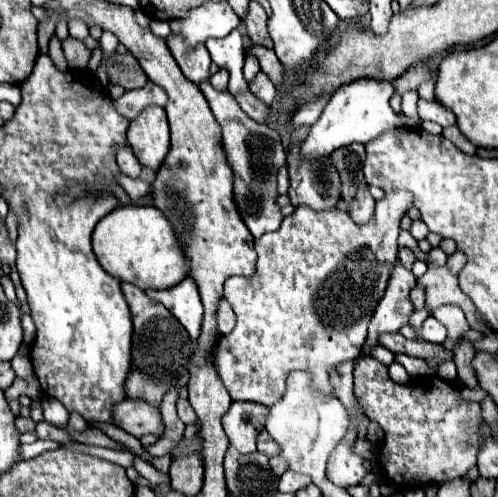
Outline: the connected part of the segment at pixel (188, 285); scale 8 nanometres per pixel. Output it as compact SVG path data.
M189 277L171 289L161 289L161 291L151 289L147 291L147 295L163 303L177 317L177 321L187 329L191 341L199 337L203 321L203 305L199 291L195 289L195 283Z

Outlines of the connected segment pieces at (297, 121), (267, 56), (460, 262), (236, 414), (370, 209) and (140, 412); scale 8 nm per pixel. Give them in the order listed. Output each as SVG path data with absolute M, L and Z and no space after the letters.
M321 95L321 97L317 97L315 101L301 105L301 107L295 111L295 115L293 115L293 127L313 125L313 123L319 119L319 115L321 115L323 107L327 105L329 97L331 97L331 95Z
M254 45L254 47L246 49L244 53L245 55L255 55L261 64L262 71L264 71L269 76L273 84L276 87L280 87L282 85L283 67L273 49Z
M455 251L455 253L447 259L447 267L449 267L449 271L451 271L451 273L455 273L455 275L457 275L457 273L463 269L465 261L467 261L467 257L465 257L461 251Z
M233 401L229 411L223 415L223 429L229 441L241 451L255 451L255 439L263 431L263 421L267 417L267 407L251 401Z
M361 185L355 201L351 203L349 215L351 215L351 219L353 219L355 223L363 225L363 223L367 223L367 221L373 217L373 213L375 213L375 199L371 197L367 185Z
M123 399L121 403L113 405L111 419L115 427L121 427L133 437L143 437L147 433L163 435L163 421L161 413L139 399Z

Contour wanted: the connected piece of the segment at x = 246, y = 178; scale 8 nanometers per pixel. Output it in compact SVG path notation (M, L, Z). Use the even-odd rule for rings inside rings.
M203 81L199 89L207 97L215 119L223 127L223 147L235 173L235 203L245 225L249 227L255 239L259 239L263 233L277 231L283 219L281 209L275 203L277 167L285 165L285 149L281 145L279 133L269 125L259 125L253 119L249 119L229 91L215 91L209 81Z

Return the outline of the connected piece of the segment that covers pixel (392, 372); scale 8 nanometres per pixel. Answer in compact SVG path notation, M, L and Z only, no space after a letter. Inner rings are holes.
M396 361L389 366L389 376L393 381L401 384L408 384L411 379L405 368Z

